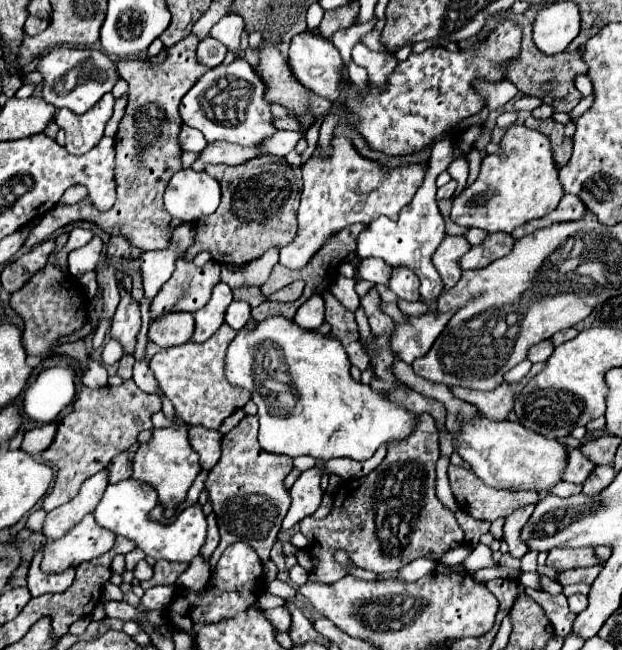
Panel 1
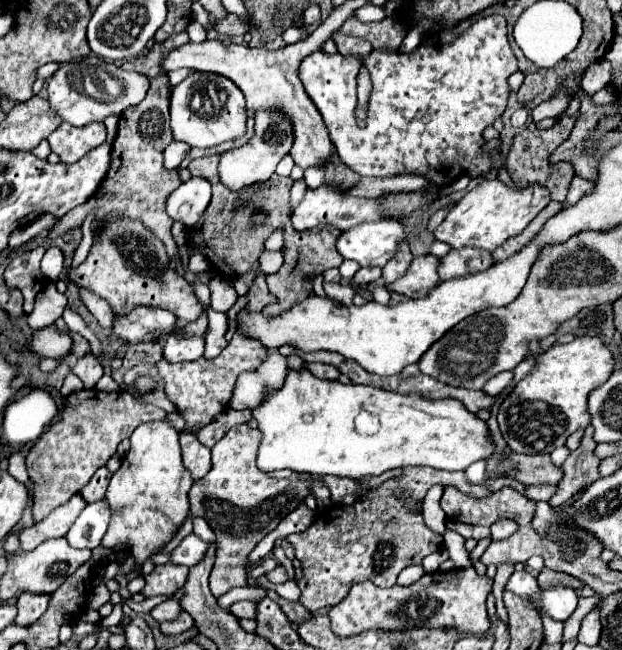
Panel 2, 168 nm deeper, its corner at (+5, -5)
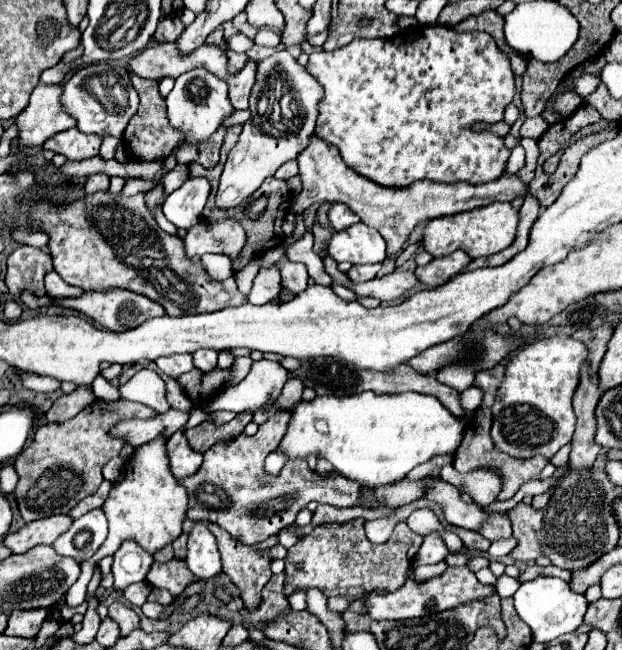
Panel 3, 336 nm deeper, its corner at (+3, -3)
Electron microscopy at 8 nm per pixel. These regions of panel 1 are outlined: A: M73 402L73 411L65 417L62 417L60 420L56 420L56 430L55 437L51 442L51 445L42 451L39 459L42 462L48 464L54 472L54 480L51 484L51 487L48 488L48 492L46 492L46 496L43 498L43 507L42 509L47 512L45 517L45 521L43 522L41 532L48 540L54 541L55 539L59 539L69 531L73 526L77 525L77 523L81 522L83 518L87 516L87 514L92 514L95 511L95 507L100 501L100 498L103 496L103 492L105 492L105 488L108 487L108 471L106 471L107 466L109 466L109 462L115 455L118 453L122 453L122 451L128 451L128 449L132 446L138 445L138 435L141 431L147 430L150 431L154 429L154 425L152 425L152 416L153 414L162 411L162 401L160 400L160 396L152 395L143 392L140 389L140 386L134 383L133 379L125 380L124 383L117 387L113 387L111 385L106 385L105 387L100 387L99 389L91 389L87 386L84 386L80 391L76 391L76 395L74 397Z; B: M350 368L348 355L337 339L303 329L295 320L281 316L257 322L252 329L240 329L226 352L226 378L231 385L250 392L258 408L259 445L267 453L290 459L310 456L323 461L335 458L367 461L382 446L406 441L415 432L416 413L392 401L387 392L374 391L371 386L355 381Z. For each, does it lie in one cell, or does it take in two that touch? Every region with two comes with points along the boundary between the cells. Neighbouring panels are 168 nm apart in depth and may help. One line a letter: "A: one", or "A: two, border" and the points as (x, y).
A: two, border (105, 470), (99, 470), (89, 476), (68, 501), (58, 504), (47, 512)
B: one

